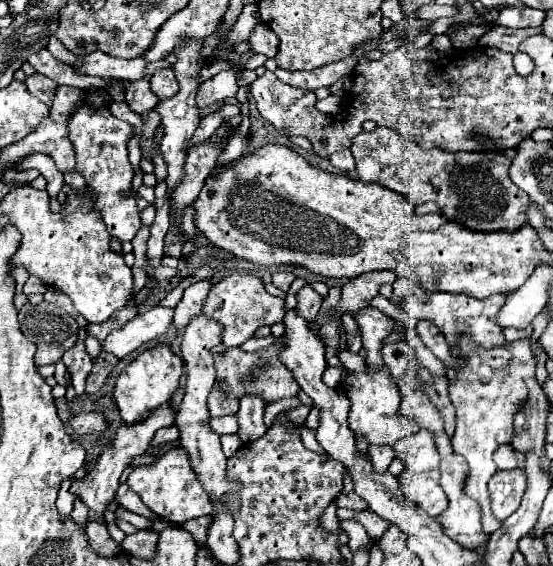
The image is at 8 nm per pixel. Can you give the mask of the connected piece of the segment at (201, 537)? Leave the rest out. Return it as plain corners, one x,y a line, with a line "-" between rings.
200,516
200,518
184,522
184,530
188,530
200,546
204,546
206,538
208,538
208,526
210,526
210,522
212,522
212,516

